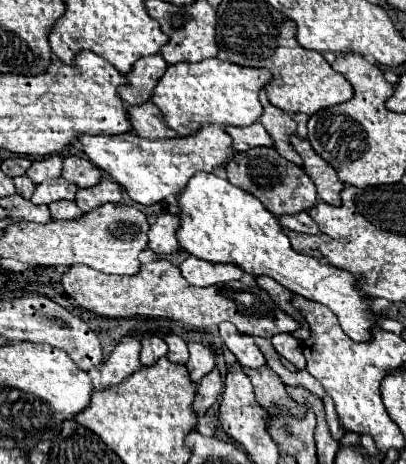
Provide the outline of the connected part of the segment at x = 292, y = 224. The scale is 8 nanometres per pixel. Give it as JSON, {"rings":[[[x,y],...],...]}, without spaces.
{"rings":[[[307,211],[295,213],[295,215],[281,215],[277,217],[279,225],[297,233],[319,233],[319,227],[313,223],[313,219],[309,217]]]}

